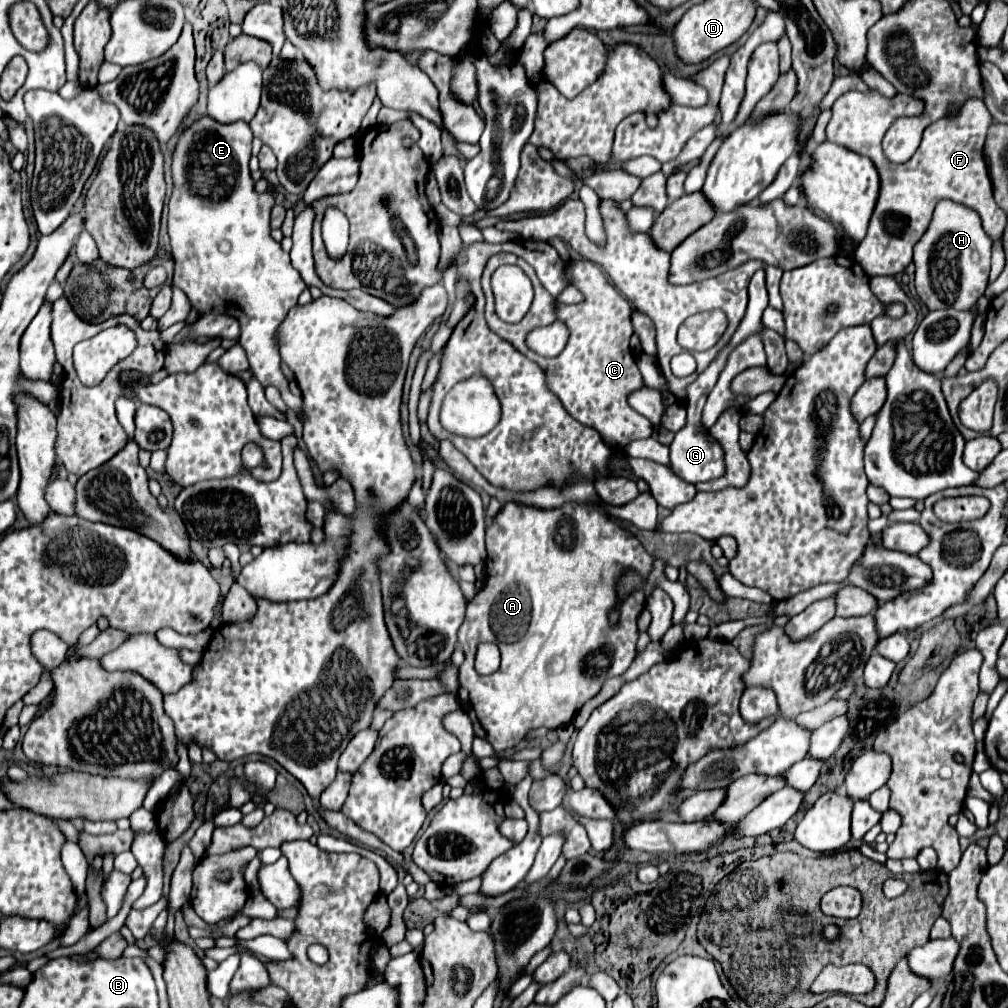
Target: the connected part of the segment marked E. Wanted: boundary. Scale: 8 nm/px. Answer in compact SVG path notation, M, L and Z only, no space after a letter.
M200 116L190 128L182 130L172 154L174 190L168 204L168 234L172 256L176 260L172 286L180 288L188 296L198 316L222 312L240 322L240 346L246 350L254 376L264 387L276 386L284 404L300 418L302 398L288 390L288 382L280 370L280 354L274 342L274 332L278 322L282 322L286 312L298 302L298 296L306 284L298 270L292 268L290 256L282 250L280 242L270 236L270 210L274 206L274 196L268 192L254 192L254 180L248 170L250 148L252 130L242 120L220 124L210 116Z

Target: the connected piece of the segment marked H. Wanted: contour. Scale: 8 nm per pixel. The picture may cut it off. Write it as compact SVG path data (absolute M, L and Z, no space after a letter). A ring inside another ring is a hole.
M940 200L926 234L914 246L916 292L928 310L956 308L968 310L984 294L990 274L990 236L986 234L980 216L952 200ZM954 276L958 288L954 288Z

